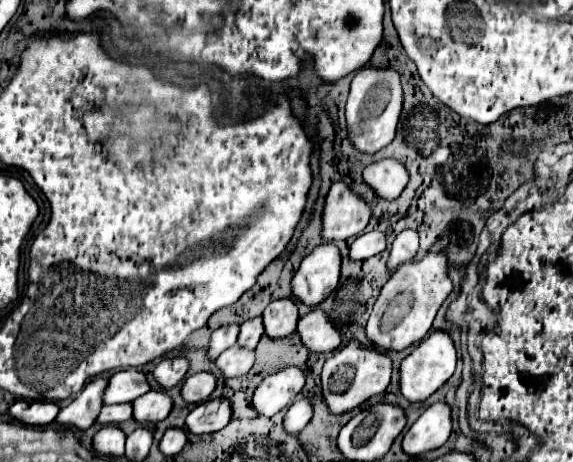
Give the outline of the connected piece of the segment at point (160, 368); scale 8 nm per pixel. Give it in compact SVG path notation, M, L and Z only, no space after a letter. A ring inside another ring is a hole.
M184 357L162 359L154 369L154 379L160 383L162 389L172 389L182 381L186 369L188 369L188 361Z

